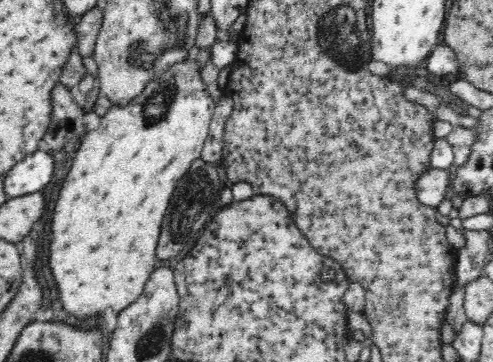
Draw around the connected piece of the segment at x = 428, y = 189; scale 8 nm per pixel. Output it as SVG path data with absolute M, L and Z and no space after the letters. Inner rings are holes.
M426 168L426 172L422 172L414 182L417 199L436 209L448 197L450 174L450 169Z

